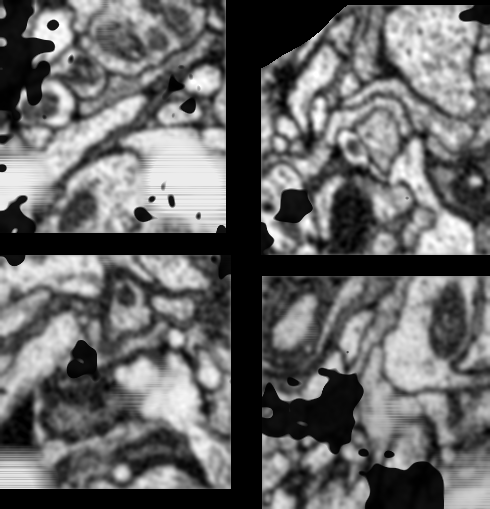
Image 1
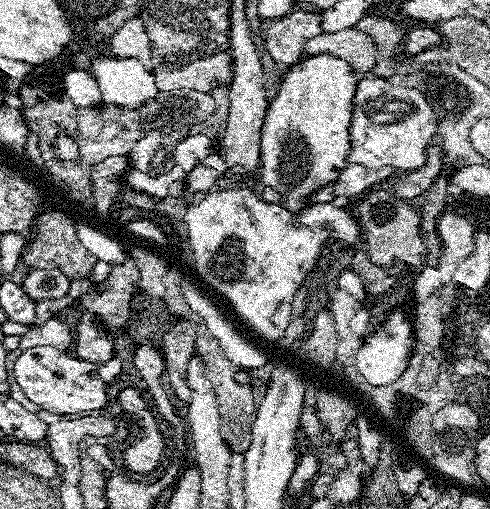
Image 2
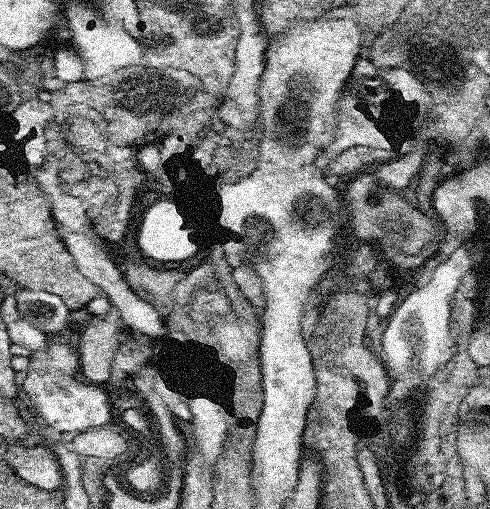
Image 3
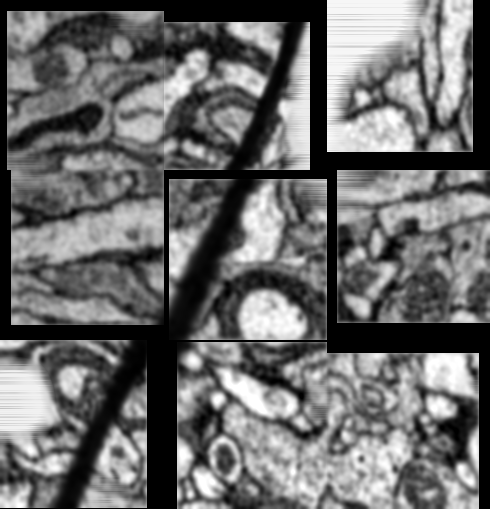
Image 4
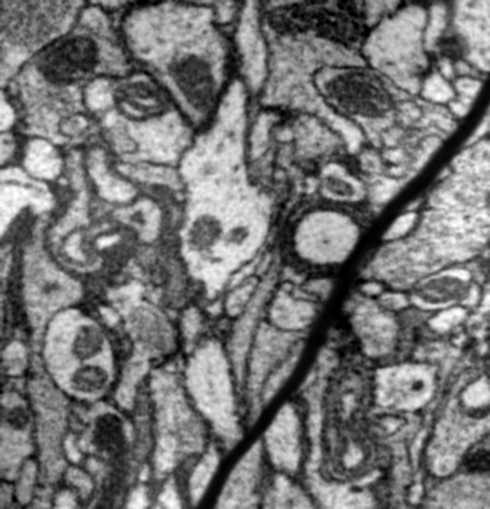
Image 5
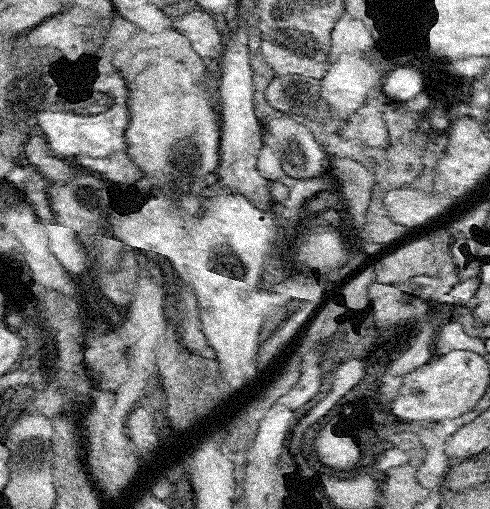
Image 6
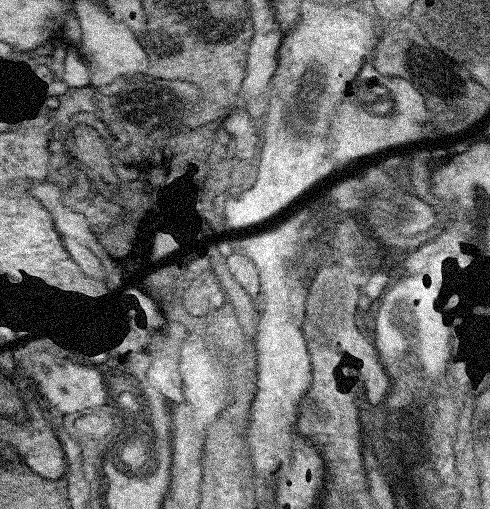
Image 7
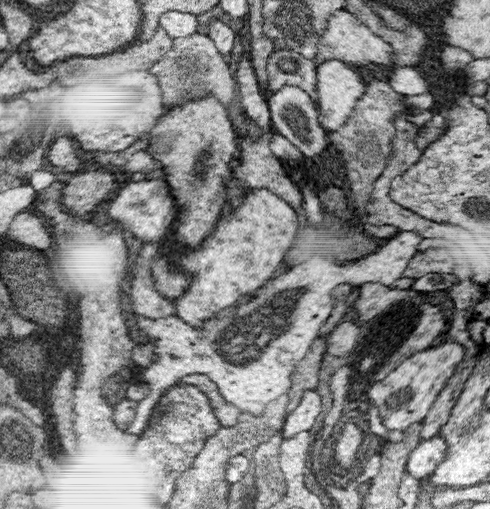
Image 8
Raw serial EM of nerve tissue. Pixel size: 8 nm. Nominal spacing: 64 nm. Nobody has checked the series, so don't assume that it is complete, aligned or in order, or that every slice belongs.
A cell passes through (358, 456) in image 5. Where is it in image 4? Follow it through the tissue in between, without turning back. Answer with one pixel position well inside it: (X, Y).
(69, 381)

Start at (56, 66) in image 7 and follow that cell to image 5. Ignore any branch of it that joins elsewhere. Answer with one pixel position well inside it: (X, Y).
(444, 63)

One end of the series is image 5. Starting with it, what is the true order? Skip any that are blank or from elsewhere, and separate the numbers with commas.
5, 7, 3, 4, 2, 6, 1, 8

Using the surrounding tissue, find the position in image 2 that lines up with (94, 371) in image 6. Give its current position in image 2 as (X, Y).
(399, 363)

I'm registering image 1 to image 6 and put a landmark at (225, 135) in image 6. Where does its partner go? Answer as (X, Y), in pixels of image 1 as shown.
(85, 153)

